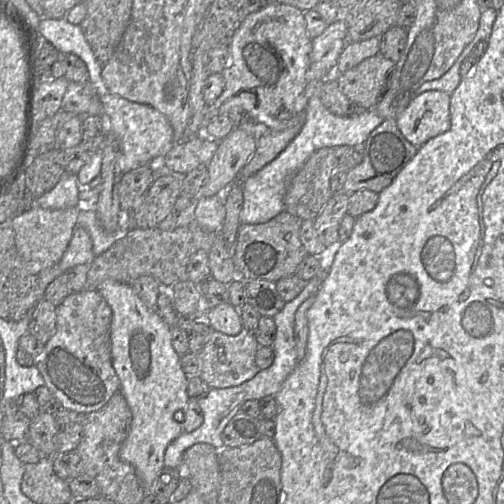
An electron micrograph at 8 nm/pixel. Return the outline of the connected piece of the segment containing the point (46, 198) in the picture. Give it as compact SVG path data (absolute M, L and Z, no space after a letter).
M64 173L49 192L34 201L34 206L57 210L76 207L79 204L77 175Z

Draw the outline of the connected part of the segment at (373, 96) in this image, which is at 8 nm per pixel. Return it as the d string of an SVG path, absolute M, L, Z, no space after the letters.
M380 53L337 76L339 89L359 110L372 110L386 91L395 64Z

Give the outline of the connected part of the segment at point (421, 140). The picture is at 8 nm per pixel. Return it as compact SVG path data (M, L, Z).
M430 90L410 101L395 119L408 142L420 147L450 129L450 96L442 91Z

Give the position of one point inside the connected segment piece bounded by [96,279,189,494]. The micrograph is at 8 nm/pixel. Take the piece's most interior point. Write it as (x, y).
(152, 381)

